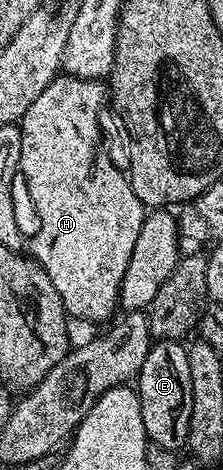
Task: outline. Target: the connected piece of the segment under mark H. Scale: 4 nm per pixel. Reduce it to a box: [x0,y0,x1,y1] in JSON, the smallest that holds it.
[18,73,145,323]

